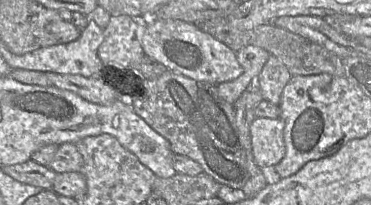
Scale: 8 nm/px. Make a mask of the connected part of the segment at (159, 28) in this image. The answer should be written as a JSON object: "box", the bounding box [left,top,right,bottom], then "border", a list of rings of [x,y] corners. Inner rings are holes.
{"box":[141,19,243,84],"border":[[[150,19],[143,25],[141,45],[146,56],[169,70],[197,81],[220,84],[232,81],[243,73],[236,53],[224,43],[202,31],[197,25],[182,20]]]}

